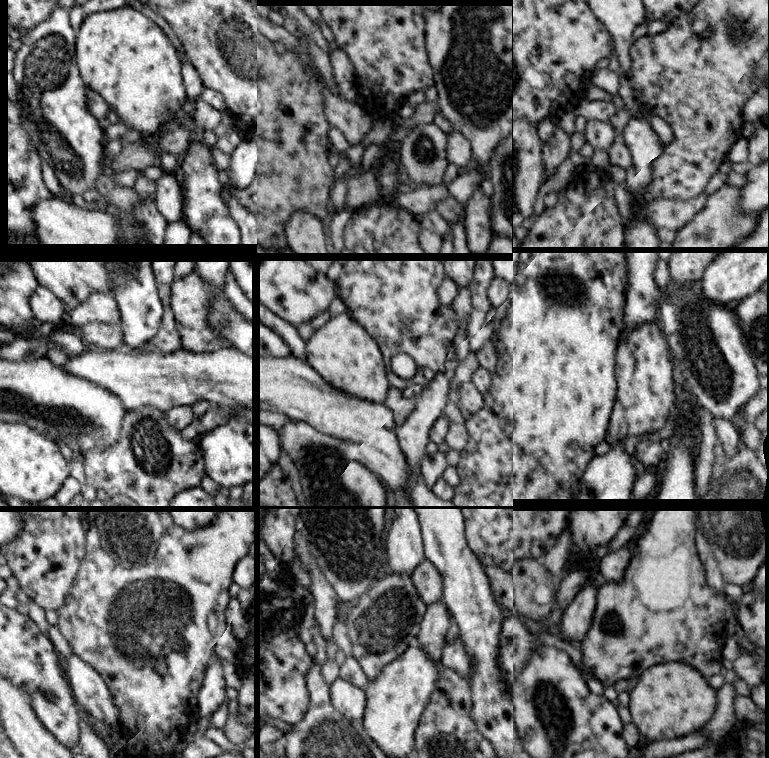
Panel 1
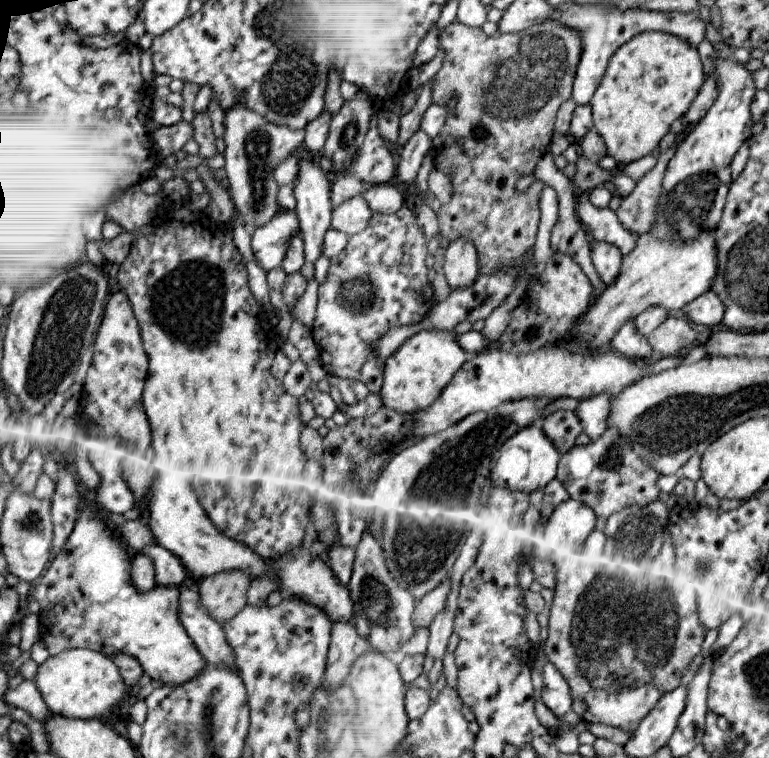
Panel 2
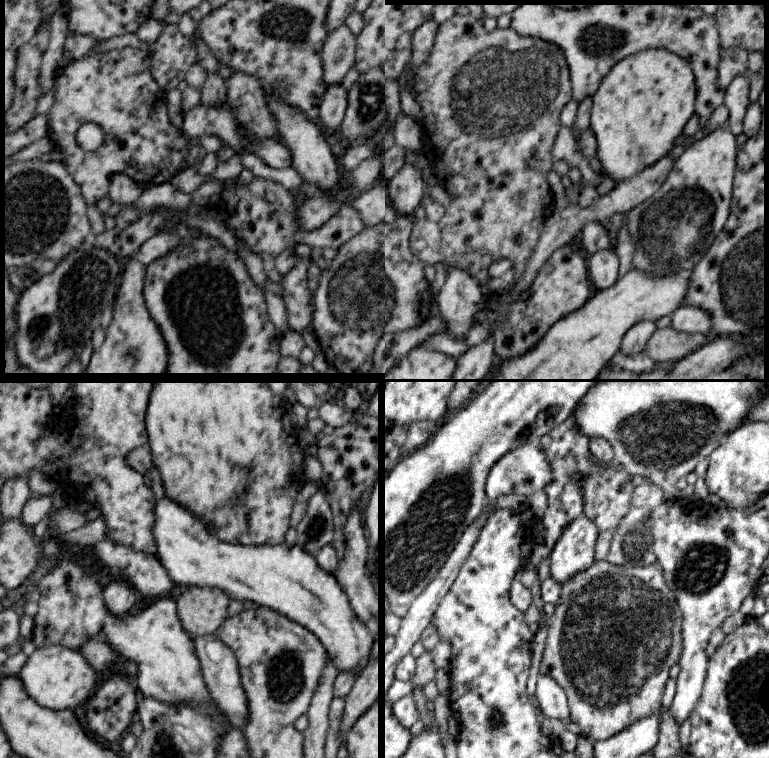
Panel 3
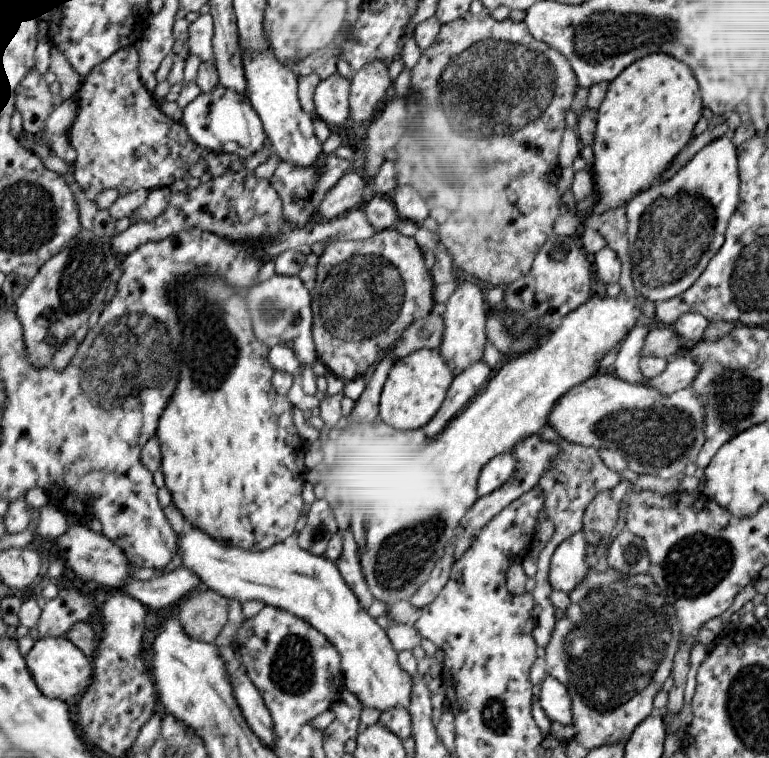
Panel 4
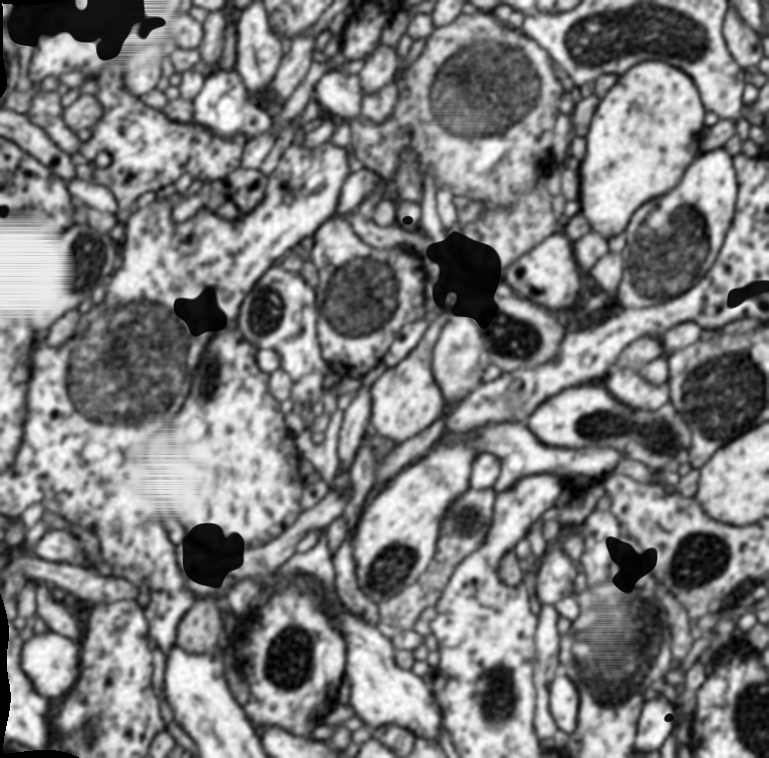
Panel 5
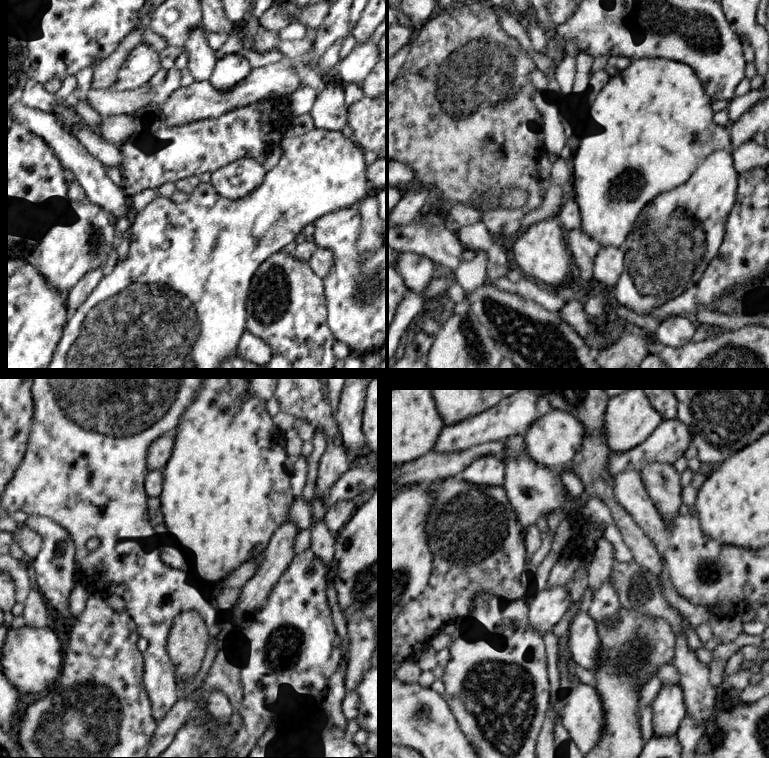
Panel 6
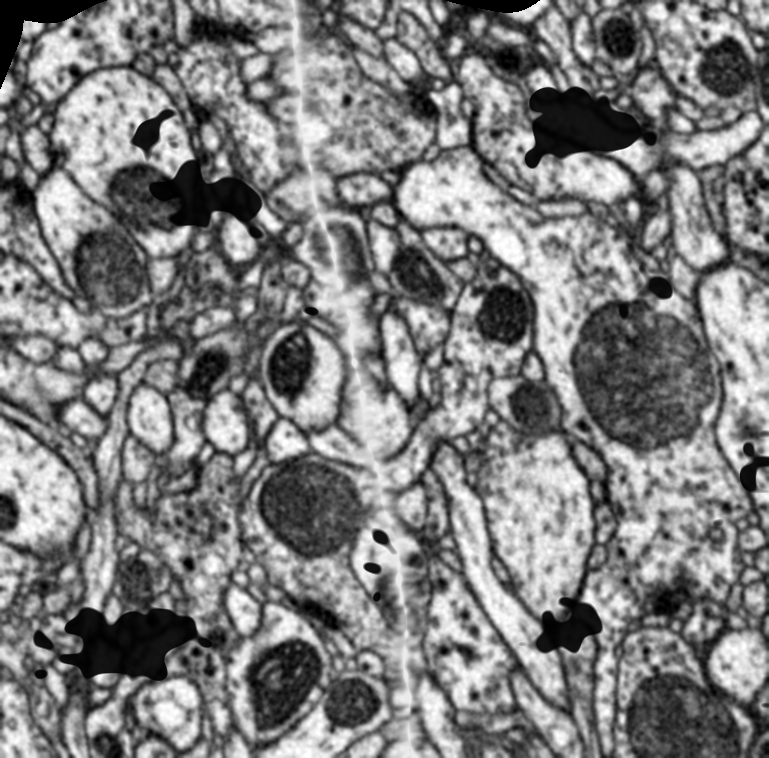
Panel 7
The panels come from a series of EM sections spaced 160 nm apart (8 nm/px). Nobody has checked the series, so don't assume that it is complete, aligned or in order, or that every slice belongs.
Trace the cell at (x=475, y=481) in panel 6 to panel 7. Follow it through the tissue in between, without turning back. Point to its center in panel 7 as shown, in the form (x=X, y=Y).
(x=285, y=443)

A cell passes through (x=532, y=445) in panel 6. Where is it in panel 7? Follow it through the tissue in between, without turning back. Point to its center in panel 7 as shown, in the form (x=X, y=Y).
(x=227, y=429)

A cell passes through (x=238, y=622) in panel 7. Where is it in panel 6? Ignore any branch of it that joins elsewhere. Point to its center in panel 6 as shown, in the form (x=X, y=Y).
(x=547, y=609)

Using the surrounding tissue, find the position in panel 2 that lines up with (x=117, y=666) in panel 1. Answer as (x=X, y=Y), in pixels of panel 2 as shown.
(x=659, y=667)

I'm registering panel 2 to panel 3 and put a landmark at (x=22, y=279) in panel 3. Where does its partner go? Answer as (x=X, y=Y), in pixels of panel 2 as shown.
(x=13, y=285)

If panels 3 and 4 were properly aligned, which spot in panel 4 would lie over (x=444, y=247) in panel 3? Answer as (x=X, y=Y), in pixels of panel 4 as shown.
(x=450, y=243)

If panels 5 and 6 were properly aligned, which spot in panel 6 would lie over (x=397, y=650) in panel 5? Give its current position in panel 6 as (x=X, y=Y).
(x=404, y=660)

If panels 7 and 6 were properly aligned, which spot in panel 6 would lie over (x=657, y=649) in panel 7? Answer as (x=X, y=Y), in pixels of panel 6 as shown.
(x=104, y=642)

